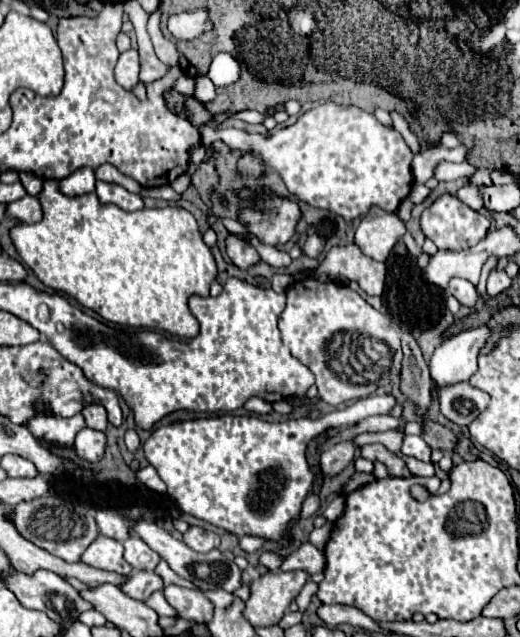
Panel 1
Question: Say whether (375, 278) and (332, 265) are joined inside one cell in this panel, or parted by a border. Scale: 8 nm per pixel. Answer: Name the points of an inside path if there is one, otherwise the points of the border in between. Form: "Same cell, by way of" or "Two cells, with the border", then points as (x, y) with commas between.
Same cell, by way of (362, 272), (342, 269)

